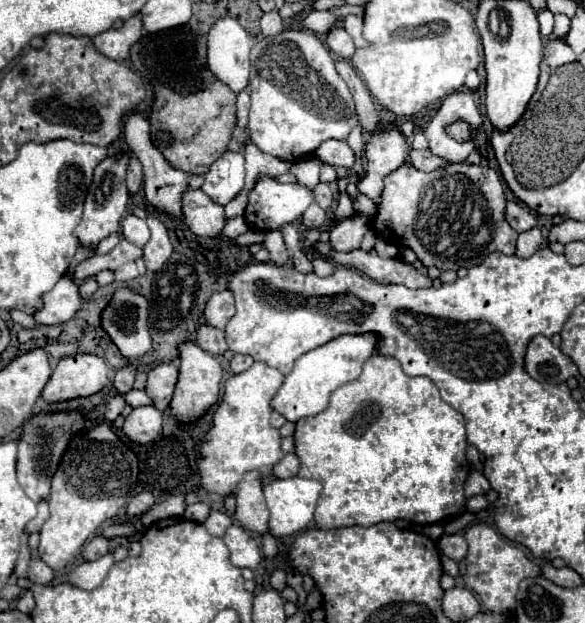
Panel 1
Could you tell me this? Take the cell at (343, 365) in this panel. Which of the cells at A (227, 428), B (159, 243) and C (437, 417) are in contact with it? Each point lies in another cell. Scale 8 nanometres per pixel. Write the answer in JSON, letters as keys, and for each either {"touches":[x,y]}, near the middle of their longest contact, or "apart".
{"A":{"touches":[275,394]},"B":"apart","C":{"touches":[334,390]}}

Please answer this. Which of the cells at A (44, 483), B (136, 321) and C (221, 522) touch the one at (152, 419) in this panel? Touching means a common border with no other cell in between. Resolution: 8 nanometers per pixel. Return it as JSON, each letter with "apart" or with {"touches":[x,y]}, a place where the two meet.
{"A":"apart","B":"apart","C":"apart"}

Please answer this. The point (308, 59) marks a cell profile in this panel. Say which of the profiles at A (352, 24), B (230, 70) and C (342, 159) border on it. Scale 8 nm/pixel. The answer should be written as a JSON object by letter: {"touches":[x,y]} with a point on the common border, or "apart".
{"A":"apart","B":{"touches":[250,64]},"C":{"touches":[327,140]}}

